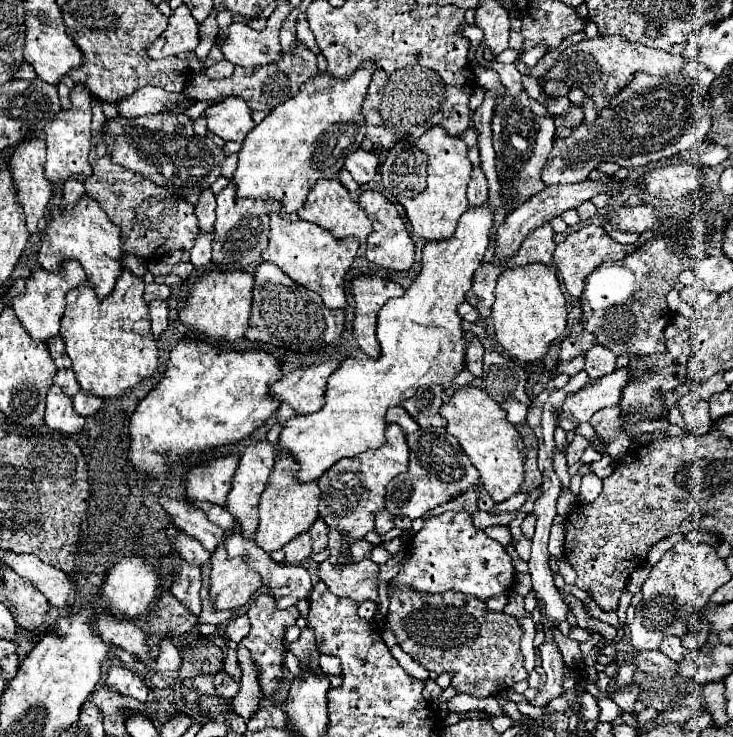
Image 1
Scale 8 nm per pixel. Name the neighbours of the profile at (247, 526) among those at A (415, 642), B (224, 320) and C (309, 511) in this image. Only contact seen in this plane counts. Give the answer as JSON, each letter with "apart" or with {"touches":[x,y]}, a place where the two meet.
{"A":"apart","B":"apart","C":{"touches":[260,498]}}

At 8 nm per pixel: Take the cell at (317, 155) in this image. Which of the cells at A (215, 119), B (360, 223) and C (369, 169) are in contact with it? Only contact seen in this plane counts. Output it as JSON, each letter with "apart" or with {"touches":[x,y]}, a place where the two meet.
{"A":{"touches":[247,133]},"B":{"touches":[312,187]},"C":{"touches":[347,156]}}

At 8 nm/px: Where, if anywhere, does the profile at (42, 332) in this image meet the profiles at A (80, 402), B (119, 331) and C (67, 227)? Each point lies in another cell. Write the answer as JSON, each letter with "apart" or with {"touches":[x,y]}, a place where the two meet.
{"A":"apart","B":{"touches":[65,305]},"C":{"touches":[62,266]}}

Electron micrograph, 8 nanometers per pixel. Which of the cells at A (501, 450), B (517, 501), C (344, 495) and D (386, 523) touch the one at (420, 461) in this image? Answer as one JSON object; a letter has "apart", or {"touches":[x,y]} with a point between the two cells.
{"A":{"touches":[464,453]},"B":"apart","C":{"touches":[399,473]},"D":{"touches":[389,511]}}

